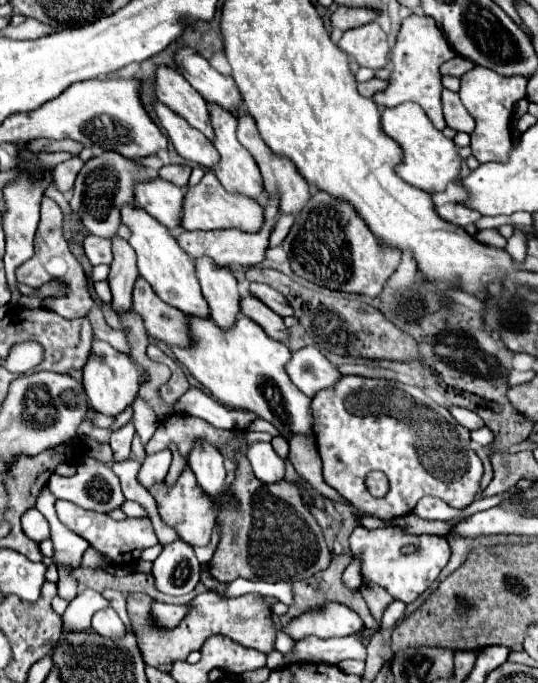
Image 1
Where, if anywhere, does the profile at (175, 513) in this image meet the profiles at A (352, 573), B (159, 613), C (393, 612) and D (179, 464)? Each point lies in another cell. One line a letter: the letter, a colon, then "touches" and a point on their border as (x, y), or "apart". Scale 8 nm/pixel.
A: apart
B: apart
C: apart
D: touches (175, 480)

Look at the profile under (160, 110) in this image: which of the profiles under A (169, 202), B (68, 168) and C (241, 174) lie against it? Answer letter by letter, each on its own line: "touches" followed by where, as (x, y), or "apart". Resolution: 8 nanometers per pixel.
A: apart
B: apart
C: touches (217, 151)

